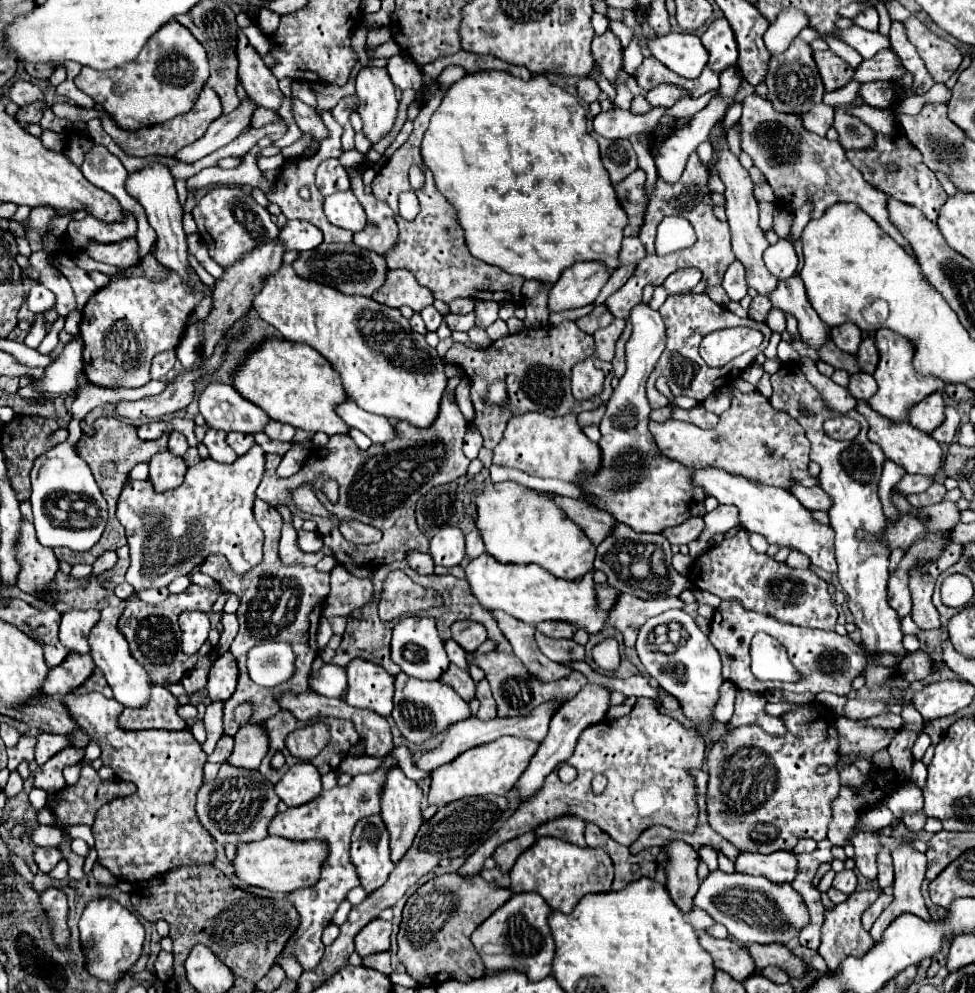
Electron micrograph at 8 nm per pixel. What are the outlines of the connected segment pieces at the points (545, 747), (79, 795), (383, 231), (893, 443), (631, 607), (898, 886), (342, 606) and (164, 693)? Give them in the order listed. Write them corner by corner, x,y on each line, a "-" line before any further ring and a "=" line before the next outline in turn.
585,685
585,689
581,689
577,693
577,697
569,699
567,703
563,703
563,707
559,707
559,711
553,715
551,719
551,727
549,727
549,735
545,737
545,741
541,743
539,751
535,753
535,757
531,759
529,767
525,769
525,773
519,777
517,781
517,799
519,803
525,803
529,801
529,797
533,797
541,787
543,787
543,781
545,777
563,761
567,761
573,751
575,751
575,745
577,745
577,739
579,735
583,733
583,729
587,729
589,725
597,725
605,719
605,713
609,709
609,697
611,697
611,691
607,687
601,687
601,685
=
83,763
81,765
81,777
79,777
77,785
69,785
57,793
57,807
53,809
53,815
61,827
71,827
71,825
81,825
81,823
92,827
93,821
95,821
95,813
101,809
101,805
105,805
117,797
131,795
133,791
135,791
133,783
127,783
121,779
119,781
117,779
103,781
89,763
=
347,167
349,179
351,179
351,191
363,205
369,225
353,235
353,243
357,243
363,249
375,251
379,255
385,255
391,247
393,241
397,239
397,225
393,219
393,211
385,201
377,201
373,195
365,193
365,185
361,181
361,171
357,167
=
859,401
857,411
869,421
869,425
871,425
869,439
883,449
883,453
885,453
887,459
895,461
897,465
901,465
911,475
919,473
919,475
927,475
929,479
935,479
935,475
937,475
937,471
941,469
941,463
943,463
943,451
941,451
939,443
931,435
915,429
911,423
885,421
881,415
873,413
873,409
865,401
=
621,593
615,607
609,611
609,625
617,627
623,633
627,647
633,647
637,641
637,633
645,625
645,621
673,607
683,609
685,603
679,597
639,599
631,597
629,593
=
901,845
893,853
893,867
895,867
895,883
893,883
893,903
879,915
871,929
871,937
881,941
883,931
895,921
899,915
911,913
925,921
931,921
929,911
925,907
921,895
921,883
925,879
925,865
927,859
923,853
915,851
911,845
=
341,565
331,573
331,593
325,601
323,615
329,617
347,617
353,609
363,607
373,595
373,583
369,579
357,579
349,575
=
153,685
151,701
145,709
123,709
119,725
129,731
141,729
169,729
181,731
187,729
185,721
177,715
175,697
161,685

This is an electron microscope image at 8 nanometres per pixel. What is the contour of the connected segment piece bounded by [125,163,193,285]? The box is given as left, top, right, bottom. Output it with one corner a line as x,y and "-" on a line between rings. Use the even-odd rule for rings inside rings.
149,163
149,165
145,165
143,169
137,169
137,171
129,173
125,185
127,185
127,193
129,193
131,197
135,197
135,199
143,205
143,209
145,209
145,213
147,213
147,221
149,221
149,225
151,225
151,227
155,229
155,233
157,233
157,241
155,241
155,245
153,245
153,249
151,249
153,257
155,257
163,267
167,267
167,269
179,273
179,277
189,285
193,269
191,269
191,265
189,265
187,235
185,235
185,231
183,231
183,223
181,223
181,219
183,219
183,207
181,207
181,203
179,203
179,199
177,199
175,179
173,179
173,175
169,173
169,165
165,165
165,163

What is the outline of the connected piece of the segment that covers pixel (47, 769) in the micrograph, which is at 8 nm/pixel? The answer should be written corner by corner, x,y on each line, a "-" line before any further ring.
65,747
63,751
53,755
45,765
37,769
37,773
33,775
33,787
45,789
47,793
55,793
57,789
63,789
67,785
63,777
63,769
67,765
77,765
83,759
81,755
83,755
81,749

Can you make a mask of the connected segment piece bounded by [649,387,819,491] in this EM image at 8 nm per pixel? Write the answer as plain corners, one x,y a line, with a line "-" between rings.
731,387
731,407
719,415
717,427
701,433
701,445
691,445
689,429
691,427
683,421
669,419
665,423
657,423
649,419
649,431
653,433
659,451
689,469
725,469
727,473
787,491
793,481
805,487
819,485
817,477
809,477
809,441
801,425
787,413
773,409
771,403
757,391
741,393

